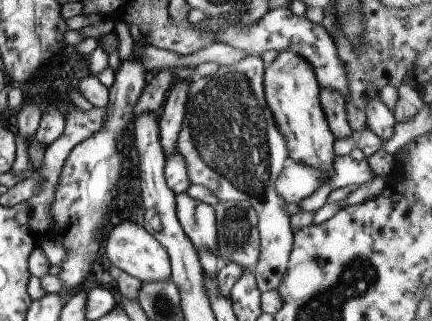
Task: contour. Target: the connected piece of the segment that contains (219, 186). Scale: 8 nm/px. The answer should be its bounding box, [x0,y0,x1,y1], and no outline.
[177,55,293,292]

